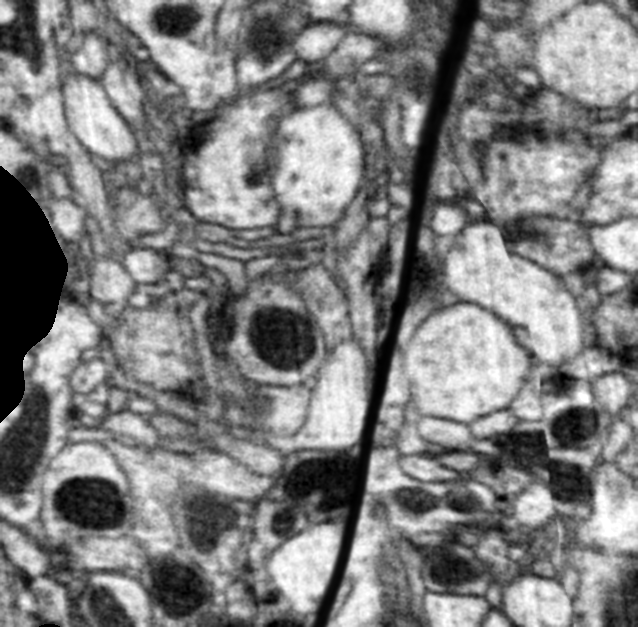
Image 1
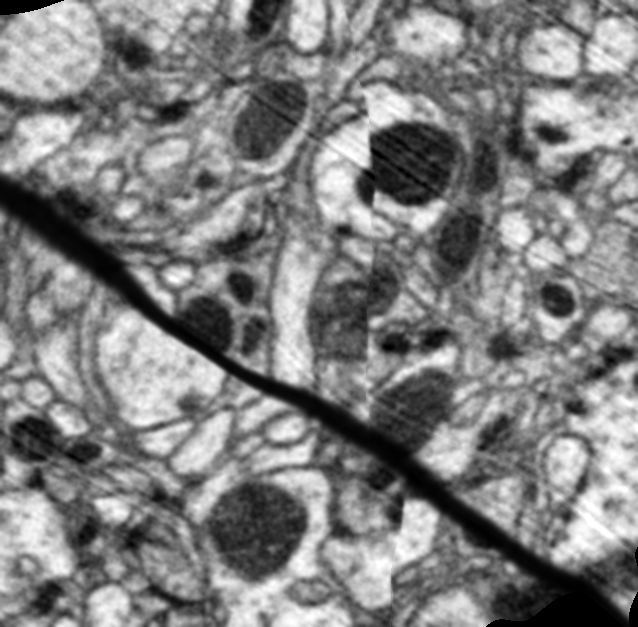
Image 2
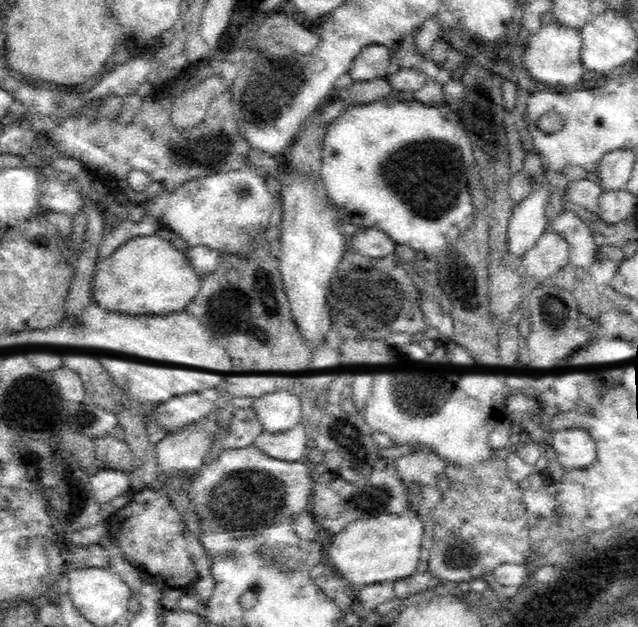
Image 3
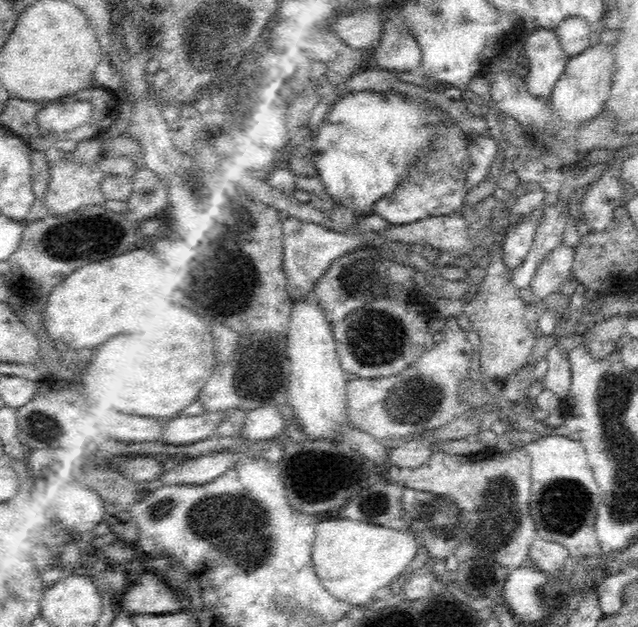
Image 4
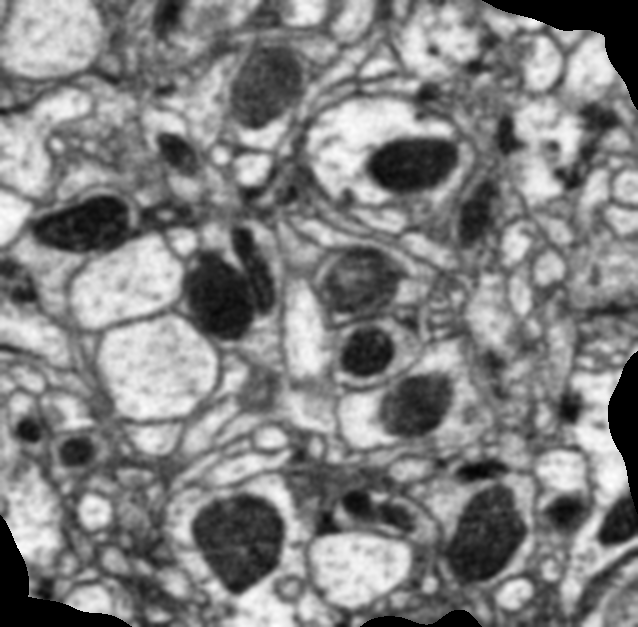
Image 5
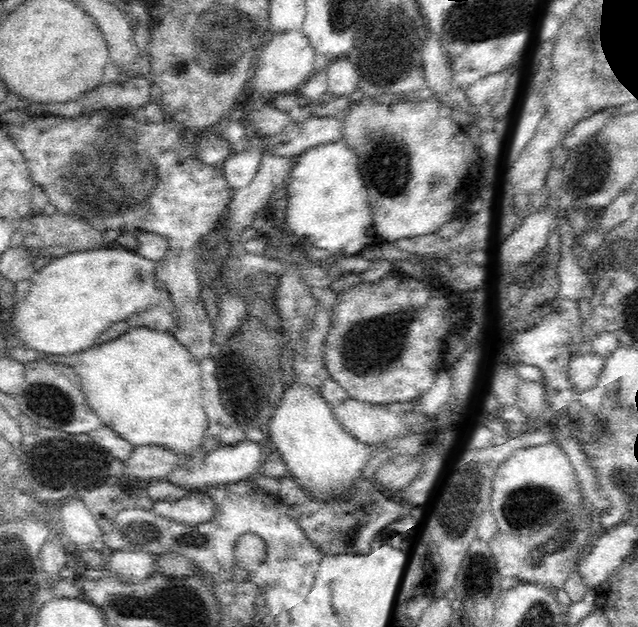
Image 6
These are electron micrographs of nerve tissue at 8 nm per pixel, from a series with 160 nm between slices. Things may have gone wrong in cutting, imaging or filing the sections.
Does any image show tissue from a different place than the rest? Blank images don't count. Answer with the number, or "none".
none

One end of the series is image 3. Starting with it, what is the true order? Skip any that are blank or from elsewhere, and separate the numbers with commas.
3, 2, 5, 4, 1, 6

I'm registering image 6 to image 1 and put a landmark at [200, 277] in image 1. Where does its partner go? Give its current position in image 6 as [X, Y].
[454, 288]

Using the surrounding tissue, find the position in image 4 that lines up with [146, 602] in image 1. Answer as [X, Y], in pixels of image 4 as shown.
[510, 598]

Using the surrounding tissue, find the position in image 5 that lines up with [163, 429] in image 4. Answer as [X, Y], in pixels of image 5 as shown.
[165, 443]

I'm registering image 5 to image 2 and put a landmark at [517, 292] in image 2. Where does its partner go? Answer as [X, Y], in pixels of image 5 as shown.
[520, 295]

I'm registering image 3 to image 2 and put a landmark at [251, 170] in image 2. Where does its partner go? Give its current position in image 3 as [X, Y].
[252, 147]

